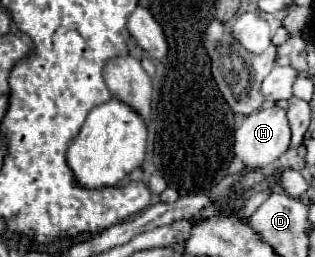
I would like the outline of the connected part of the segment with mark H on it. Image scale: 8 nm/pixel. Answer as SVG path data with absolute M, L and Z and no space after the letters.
M271 106L271 108L265 108L261 112L253 112L243 118L243 122L235 130L233 152L235 152L235 158L241 160L241 164L247 170L263 168L267 164L273 164L281 154L287 152L289 140L291 140L291 128L289 128L285 110L279 106Z

